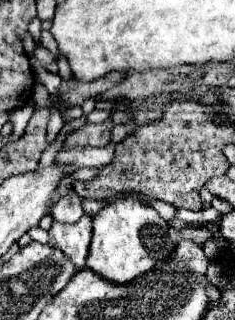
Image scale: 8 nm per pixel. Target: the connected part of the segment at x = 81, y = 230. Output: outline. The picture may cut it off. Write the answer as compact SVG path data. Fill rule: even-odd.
M89 214L83 216L75 224L53 222L49 230L49 244L63 250L63 254L71 258L75 270L85 268L89 242L91 242L91 216Z

